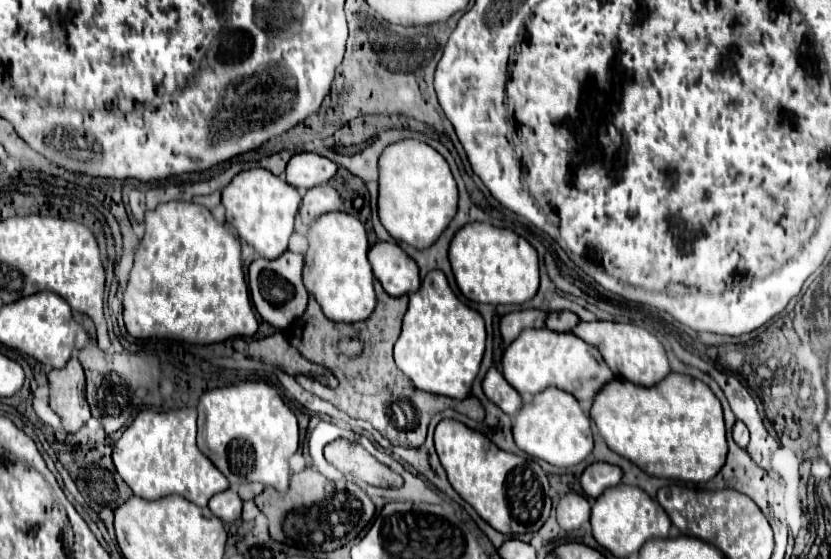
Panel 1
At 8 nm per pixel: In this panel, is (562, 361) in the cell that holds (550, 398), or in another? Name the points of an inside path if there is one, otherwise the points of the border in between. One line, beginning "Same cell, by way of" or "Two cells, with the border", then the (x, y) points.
Two cells, with the border (519, 393), (533, 393), (533, 395), (536, 395), (542, 393), (545, 389), (548, 388), (562, 389), (564, 392), (566, 392)

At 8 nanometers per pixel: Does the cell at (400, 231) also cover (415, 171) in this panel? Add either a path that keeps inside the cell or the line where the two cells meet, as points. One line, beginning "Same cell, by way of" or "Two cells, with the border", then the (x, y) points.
Same cell, by way of (405, 201)

